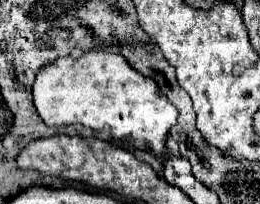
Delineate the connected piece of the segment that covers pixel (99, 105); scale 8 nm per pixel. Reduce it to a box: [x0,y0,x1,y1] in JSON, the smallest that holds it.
[34,51,178,157]

